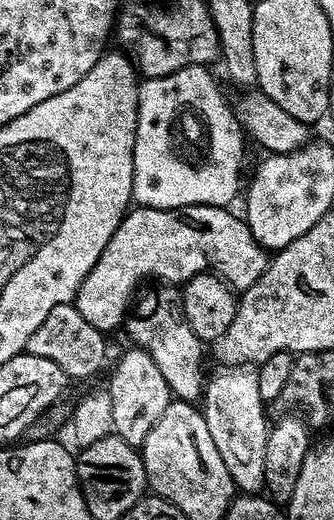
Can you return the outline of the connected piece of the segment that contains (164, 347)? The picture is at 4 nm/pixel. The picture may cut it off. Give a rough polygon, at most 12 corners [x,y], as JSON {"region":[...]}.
{"region":[[160,287],[148,316],[128,319],[130,343],[151,353],[172,397],[203,395],[204,341],[181,292]]}

